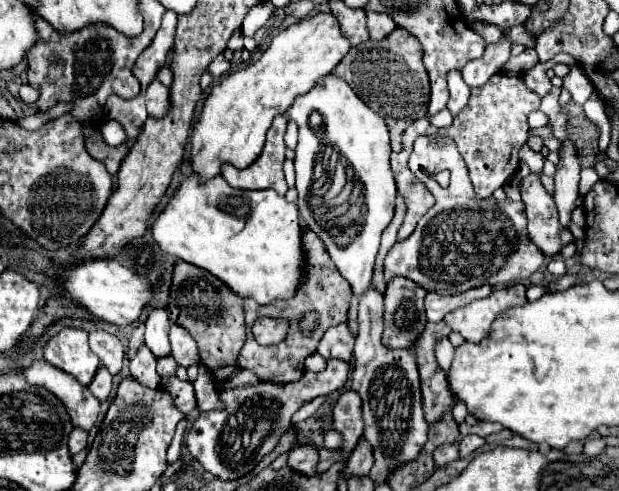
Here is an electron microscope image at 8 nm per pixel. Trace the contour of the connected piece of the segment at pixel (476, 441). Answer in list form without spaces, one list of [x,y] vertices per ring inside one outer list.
[[[469,434],[465,436],[461,442],[459,442],[459,450],[461,450],[461,458],[469,456],[471,452],[475,452],[477,448],[481,448],[485,444],[485,440],[481,436],[475,436],[475,434]]]

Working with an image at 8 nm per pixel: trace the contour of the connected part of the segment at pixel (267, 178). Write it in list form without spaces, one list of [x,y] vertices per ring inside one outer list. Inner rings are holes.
[[[281,114],[273,120],[269,132],[267,132],[267,142],[259,158],[243,168],[235,170],[231,164],[223,164],[223,178],[233,186],[233,188],[247,188],[247,190],[265,190],[273,188],[279,196],[285,196],[287,192],[287,182],[283,174],[283,162],[285,162],[285,134],[287,128],[287,116]]]

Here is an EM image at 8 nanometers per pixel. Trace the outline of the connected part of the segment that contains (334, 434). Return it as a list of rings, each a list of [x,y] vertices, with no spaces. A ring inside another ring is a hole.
[[[328,430],[325,434],[323,446],[328,450],[338,448],[342,443],[342,435],[335,430]]]

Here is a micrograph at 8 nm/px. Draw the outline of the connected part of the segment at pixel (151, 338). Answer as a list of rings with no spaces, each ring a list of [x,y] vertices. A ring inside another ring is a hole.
[[[151,308],[145,320],[145,344],[151,348],[155,356],[169,356],[169,326],[171,320],[163,308]]]

